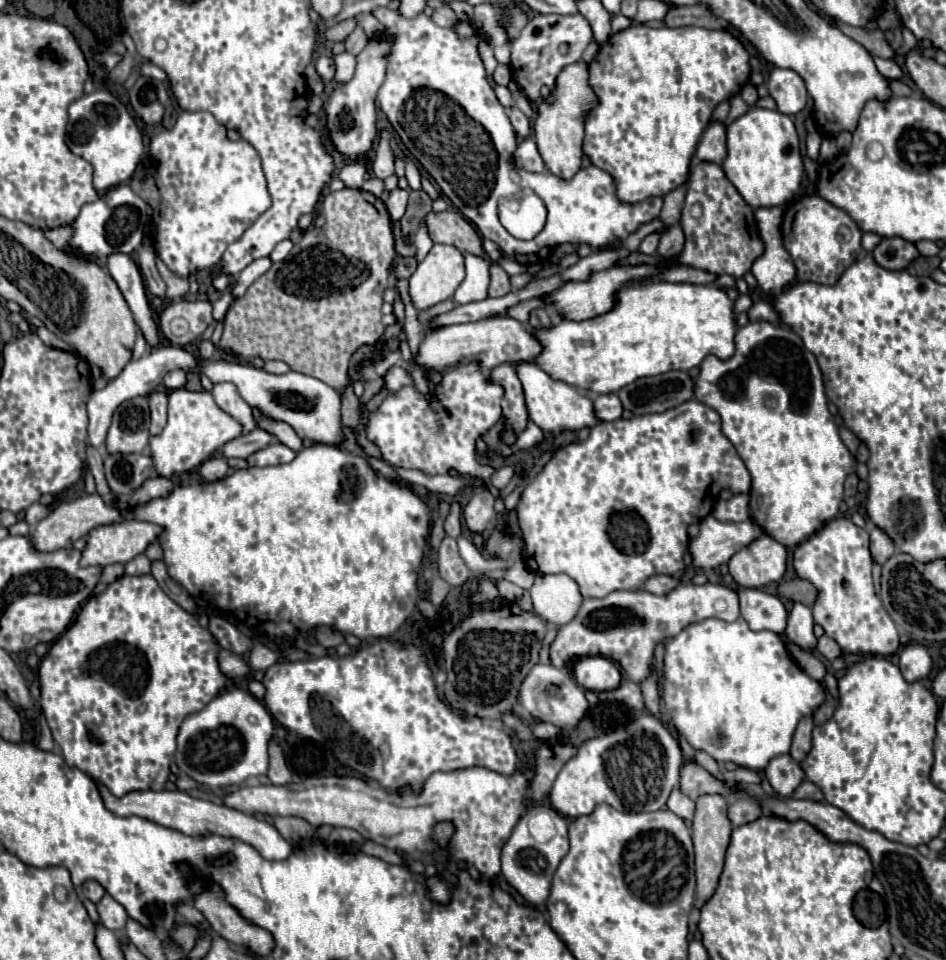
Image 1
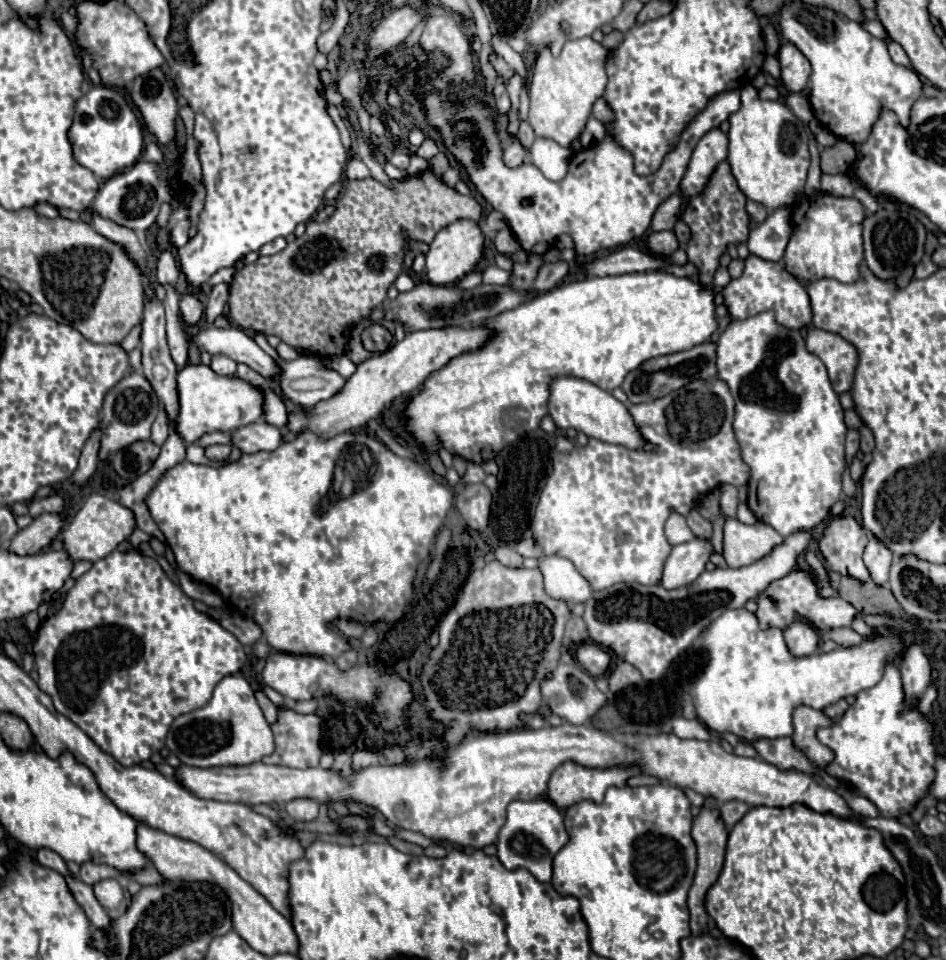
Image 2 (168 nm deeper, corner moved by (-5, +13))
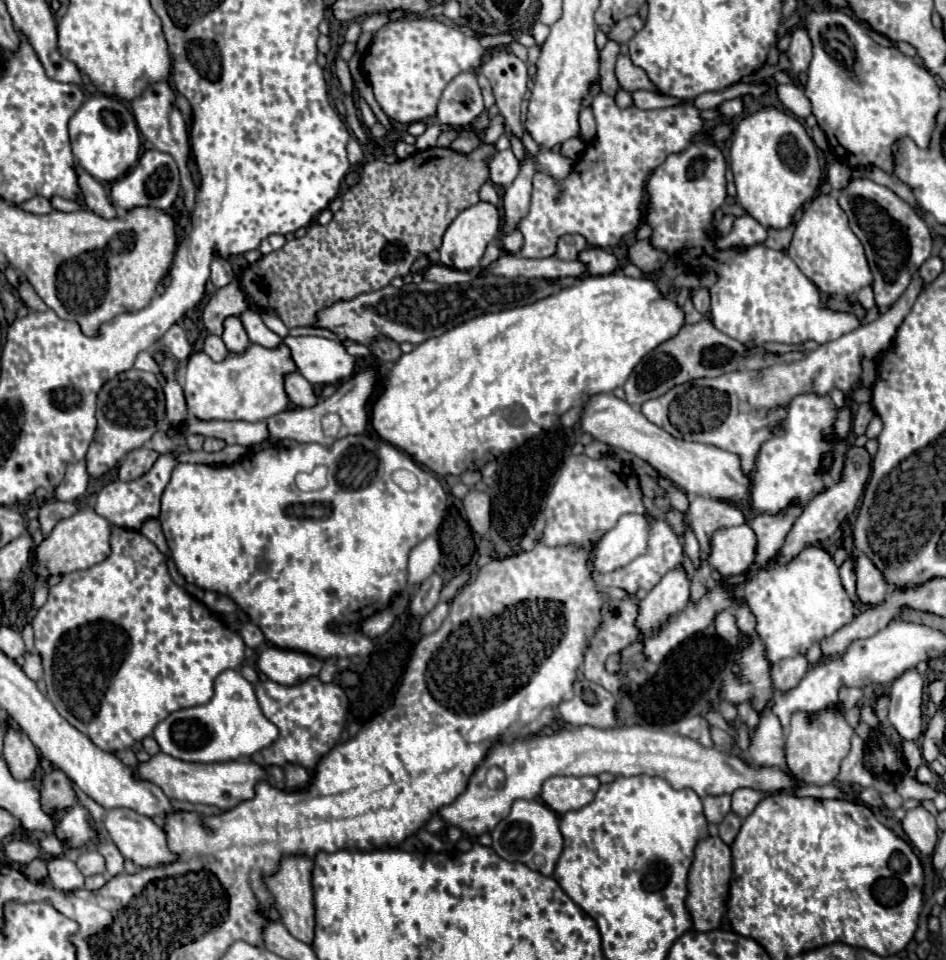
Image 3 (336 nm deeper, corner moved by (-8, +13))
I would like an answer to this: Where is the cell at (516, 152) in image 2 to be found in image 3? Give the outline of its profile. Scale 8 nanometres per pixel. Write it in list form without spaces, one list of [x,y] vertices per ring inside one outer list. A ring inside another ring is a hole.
[[[503,150],[503,152],[497,152],[489,164],[489,170],[491,170],[491,180],[495,184],[501,184],[501,186],[509,186],[517,174],[519,174],[519,160],[515,158],[513,150]]]

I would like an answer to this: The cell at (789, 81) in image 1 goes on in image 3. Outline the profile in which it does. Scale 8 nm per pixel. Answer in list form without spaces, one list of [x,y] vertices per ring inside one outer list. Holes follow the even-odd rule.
[[[803,28],[795,30],[791,36],[791,46],[787,50],[787,58],[791,62],[791,72],[801,74],[809,68],[811,62],[811,40]]]

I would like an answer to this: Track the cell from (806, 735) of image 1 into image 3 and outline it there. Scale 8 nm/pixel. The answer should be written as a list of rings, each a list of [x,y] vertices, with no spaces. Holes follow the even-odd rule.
[[[835,708],[823,710],[821,714],[795,712],[791,716],[791,726],[785,740],[785,756],[789,772],[793,772],[793,778],[805,784],[817,784],[817,786],[831,784],[839,774],[841,760],[849,754],[851,736],[853,728],[847,724],[845,716]]]

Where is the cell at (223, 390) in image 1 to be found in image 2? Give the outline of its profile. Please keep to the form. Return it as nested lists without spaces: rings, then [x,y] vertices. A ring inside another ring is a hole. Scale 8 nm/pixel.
[[[212,356],[210,368],[222,376],[234,376],[236,374],[236,362],[228,356]]]

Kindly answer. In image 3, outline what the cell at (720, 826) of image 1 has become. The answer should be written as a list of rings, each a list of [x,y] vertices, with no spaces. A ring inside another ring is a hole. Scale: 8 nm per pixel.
[[[713,836],[699,840],[695,848],[695,862],[689,872],[689,896],[687,896],[687,908],[691,912],[693,926],[697,932],[709,932],[719,926],[721,916],[725,912],[729,880],[731,880],[731,848],[723,840]]]

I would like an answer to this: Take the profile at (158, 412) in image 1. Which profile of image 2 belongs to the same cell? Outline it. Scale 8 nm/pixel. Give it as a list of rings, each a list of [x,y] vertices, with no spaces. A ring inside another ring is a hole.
[[[160,408],[158,418],[152,424],[152,440],[154,440],[154,444],[162,446],[166,442],[166,438],[168,438],[168,432],[170,432],[170,426],[168,426],[168,418],[166,418],[166,410]]]

